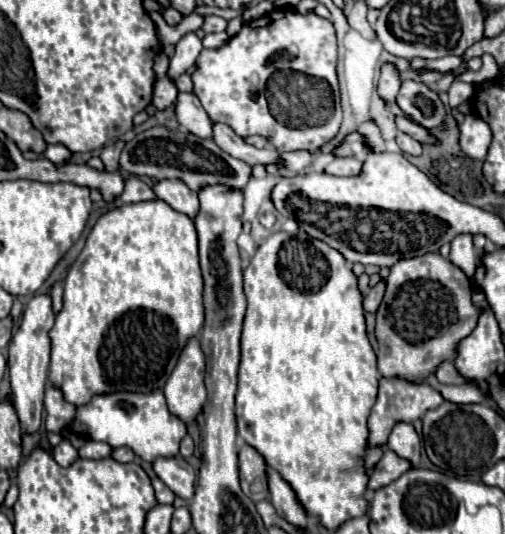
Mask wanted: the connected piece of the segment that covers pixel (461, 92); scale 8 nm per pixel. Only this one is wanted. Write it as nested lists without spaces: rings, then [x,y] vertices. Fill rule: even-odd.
[[[454,82],[448,90],[448,106],[456,108],[462,102],[468,102],[474,96],[474,86],[464,82]]]

